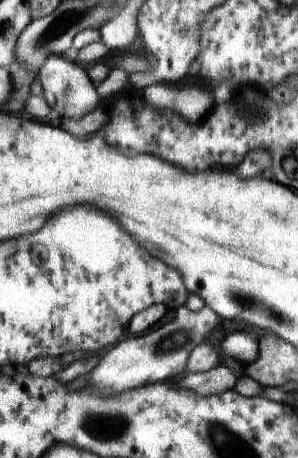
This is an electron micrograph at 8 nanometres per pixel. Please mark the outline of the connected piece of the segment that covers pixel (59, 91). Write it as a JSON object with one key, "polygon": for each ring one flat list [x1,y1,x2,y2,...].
{"polygon":[[64,54,48,55,47,60,37,72,37,78,40,79,40,84,43,86,44,100,49,104,51,110,58,112,62,118,80,118,84,114,92,114,96,106,100,104,100,98,92,82,88,80,86,72,80,66,68,62]]}

